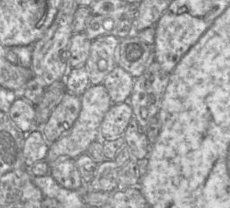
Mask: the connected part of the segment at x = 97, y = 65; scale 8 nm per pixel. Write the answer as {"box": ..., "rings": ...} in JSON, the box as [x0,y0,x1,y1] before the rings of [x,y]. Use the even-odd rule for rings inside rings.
{"box":[85,35,120,85],"rings":[[[105,35],[92,41],[90,54],[85,63],[90,85],[102,84],[105,77],[117,66],[116,51],[120,39]]]}

